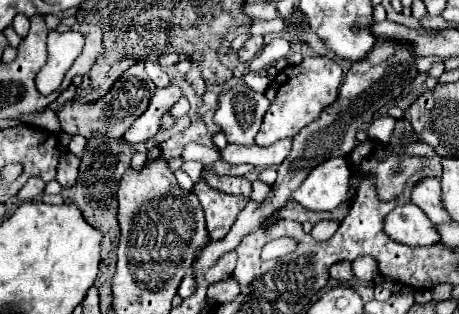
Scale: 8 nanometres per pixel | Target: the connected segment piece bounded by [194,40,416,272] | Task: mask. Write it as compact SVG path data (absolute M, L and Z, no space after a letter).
M380 40L374 44L372 52L368 52L368 56L364 60L358 60L356 64L352 64L352 68L348 70L344 84L340 88L338 100L328 106L318 120L314 120L312 124L308 124L306 128L302 128L296 136L294 136L294 144L290 154L286 156L286 160L278 166L278 178L274 182L276 188L270 190L270 194L262 200L262 202L248 202L248 206L240 212L238 220L234 222L234 226L230 228L228 236L224 240L218 242L210 242L204 252L200 254L200 260L196 262L196 272L204 272L206 268L210 268L222 254L226 254L228 250L234 250L240 240L244 238L244 234L250 234L254 230L260 228L260 224L278 208L282 208L288 198L292 196L292 192L304 182L304 176L308 176L308 172L312 168L316 168L316 164L332 158L332 156L346 156L352 152L352 148L356 146L356 132L362 124L372 122L372 116L384 106L390 104L392 100L400 98L402 92L410 86L410 82L416 78L416 66L414 66L416 56L408 50L408 46L404 44L396 44L396 42L388 42L388 40Z

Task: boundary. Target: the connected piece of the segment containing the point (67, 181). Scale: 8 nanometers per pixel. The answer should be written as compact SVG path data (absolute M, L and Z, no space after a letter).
M64 152L62 160L58 164L56 182L64 188L72 188L76 184L76 178L78 178L78 168L80 168L80 158L72 152Z

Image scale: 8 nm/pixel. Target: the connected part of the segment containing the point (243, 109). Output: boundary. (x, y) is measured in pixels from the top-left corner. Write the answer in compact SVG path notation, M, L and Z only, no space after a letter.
M240 82L220 94L220 106L214 114L214 122L226 134L230 144L252 146L268 106L270 104L264 94L250 90Z

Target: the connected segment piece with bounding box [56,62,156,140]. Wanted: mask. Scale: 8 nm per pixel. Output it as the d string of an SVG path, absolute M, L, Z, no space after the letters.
M136 62L120 78L122 80L116 80L116 84L112 84L112 88L108 90L106 96L102 96L100 100L96 100L92 104L88 104L88 102L82 104L80 100L68 100L64 106L60 106L56 116L62 124L62 132L80 134L86 140L90 140L98 134L104 134L108 138L122 138L124 132L132 126L132 122L148 108L150 98L156 92L156 86L152 84L150 76L146 74L142 62Z

